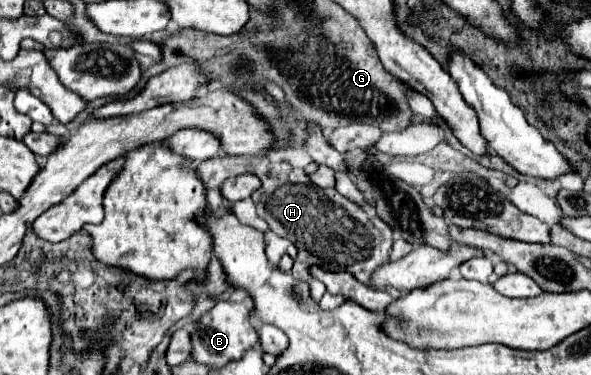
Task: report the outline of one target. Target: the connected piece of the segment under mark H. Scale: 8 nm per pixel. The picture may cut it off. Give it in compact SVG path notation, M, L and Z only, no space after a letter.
M226 156L226 158L212 158L212 160L204 160L196 166L200 178L204 180L206 188L216 188L220 186L226 178L230 176L240 176L240 174L254 174L262 180L262 188L252 196L256 208L258 208L258 216L262 216L268 222L268 228L282 236L288 238L296 248L298 248L298 258L294 262L292 274L294 278L300 280L308 280L310 278L310 266L324 266L324 270L346 270L350 272L356 280L368 284L372 272L384 264L384 260L390 256L392 250L392 228L382 222L374 212L368 212L354 204L352 200L340 196L336 192L336 188L320 188L316 184L310 182L310 178L306 176L304 170L290 166L288 162L270 162L264 156Z

